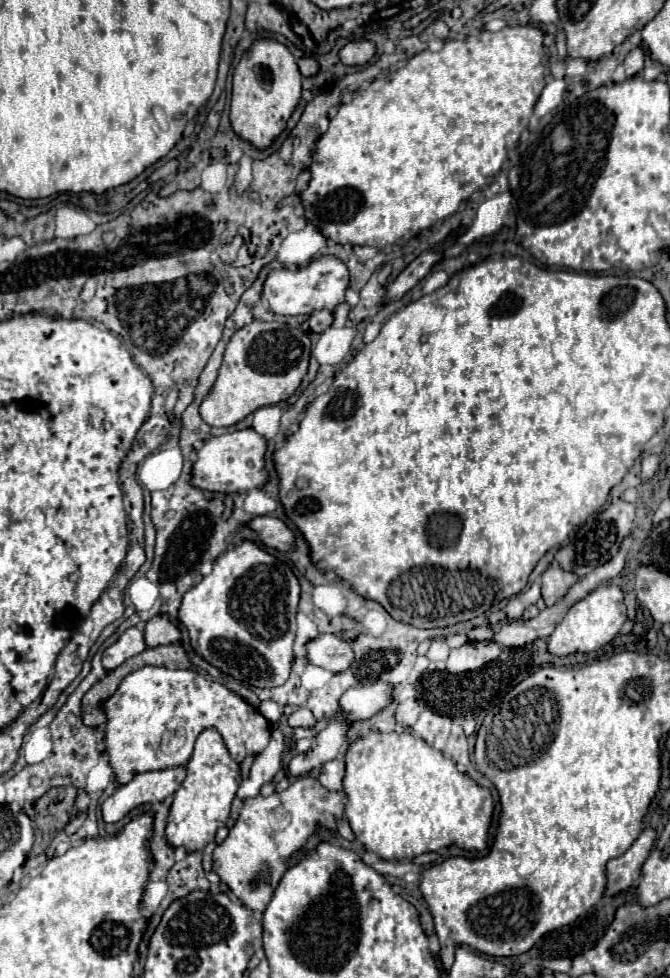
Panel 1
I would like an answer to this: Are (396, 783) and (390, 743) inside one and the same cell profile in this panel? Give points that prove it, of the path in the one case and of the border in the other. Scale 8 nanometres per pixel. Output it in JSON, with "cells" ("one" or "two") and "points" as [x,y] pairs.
{"cells":"one","points":[[388,763]]}

